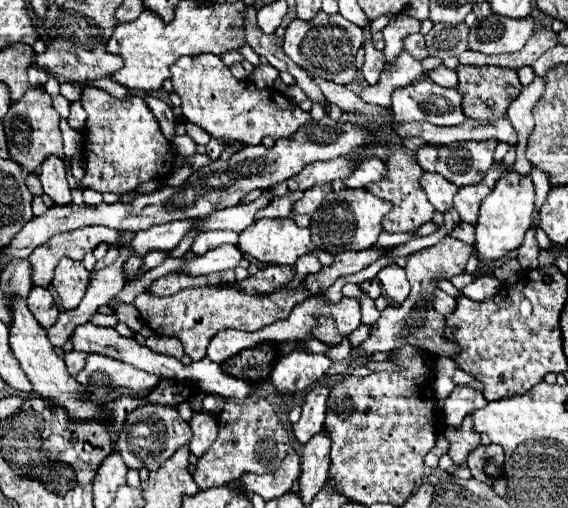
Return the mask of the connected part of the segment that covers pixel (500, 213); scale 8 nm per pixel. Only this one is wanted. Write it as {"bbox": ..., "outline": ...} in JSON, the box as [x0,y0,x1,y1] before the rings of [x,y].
{"bbox":[476,169,536,261],"outline":[[[516,169],[504,171],[504,175],[496,181],[492,193],[480,205],[480,215],[476,223],[476,249],[480,261],[500,259],[512,249],[520,247],[526,231],[534,221],[534,211],[536,211],[534,197],[536,193],[530,175],[520,175]]]}

